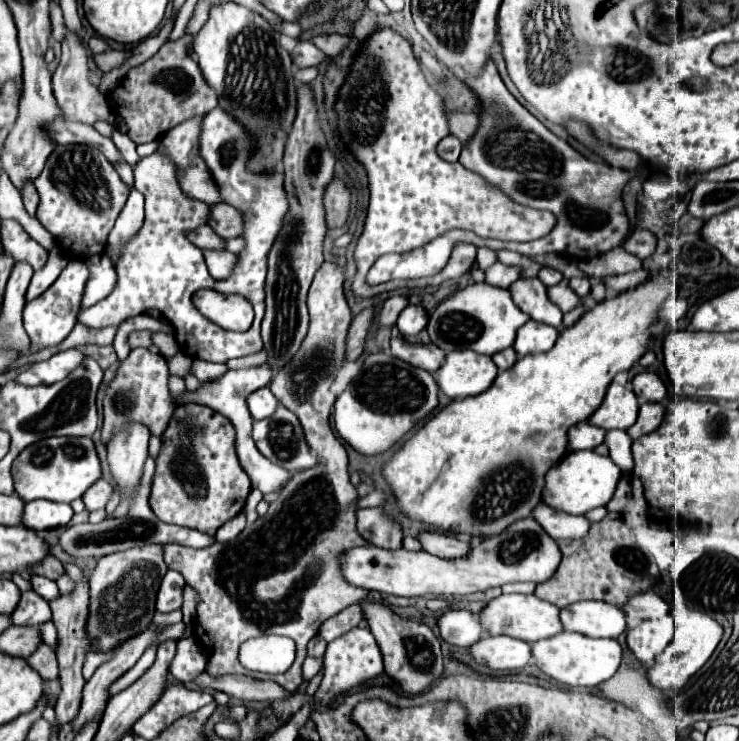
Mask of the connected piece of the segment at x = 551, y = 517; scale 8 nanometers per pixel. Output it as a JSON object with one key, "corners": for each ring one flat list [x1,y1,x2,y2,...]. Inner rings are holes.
{"corners":[[543,502,541,506,537,506,537,510,533,510,533,518,555,540,579,540,579,538,585,538,585,534,591,528,591,522,585,516,557,512]]}

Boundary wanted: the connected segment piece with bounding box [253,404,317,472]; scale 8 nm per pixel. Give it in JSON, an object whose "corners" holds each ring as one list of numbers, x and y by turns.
{"corners":[[281,404,271,418,253,424,253,440,265,458,289,472,311,468,317,462,305,442,297,416]]}

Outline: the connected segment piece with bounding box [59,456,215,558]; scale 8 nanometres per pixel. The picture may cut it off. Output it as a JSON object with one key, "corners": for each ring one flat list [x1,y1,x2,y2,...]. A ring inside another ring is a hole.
{"corners":[[149,456,145,460,143,466,143,474,141,480,135,488,135,492,131,492,131,508,125,516,121,518,105,518,101,524,75,524,69,526,67,530,61,532,59,536,59,546,71,556,71,558,101,558,113,552,123,552,135,546,147,546,147,544,169,544,169,542,177,542,183,546,191,546,191,548,205,548,211,546,215,542,215,536,203,534,199,530,193,528,181,528,181,526,173,526,173,524,165,524,161,522,153,510,149,508,149,490,151,490,151,478,153,478,153,470,155,470,155,462]]}

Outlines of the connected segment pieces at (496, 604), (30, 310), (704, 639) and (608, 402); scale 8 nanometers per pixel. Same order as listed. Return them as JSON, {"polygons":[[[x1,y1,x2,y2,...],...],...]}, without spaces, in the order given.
{"polygons":[[[501,594,481,610,479,618,488,636,513,636,525,642,537,642,563,632,559,608,535,594]],[[69,262,67,268,61,272,61,276,39,298,25,304,23,324,31,338,31,348,29,348,27,356,37,354,43,348,57,346,69,336,69,332,73,330,73,326,77,322,79,304,81,304,81,296,83,296,87,278,89,278,89,270,87,270,85,262]],[[685,610,675,614,675,638,673,642,655,658,655,664,647,670,649,682,659,690,679,690,685,682,709,660,717,644,721,642,723,628,707,614,697,610]],[[611,382,605,394,605,400,589,418,589,422,605,430,613,430,613,428,627,430,629,426,635,424,637,412,639,412,639,402,633,390,617,382]]]}

